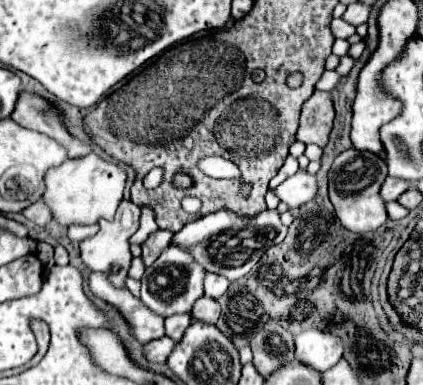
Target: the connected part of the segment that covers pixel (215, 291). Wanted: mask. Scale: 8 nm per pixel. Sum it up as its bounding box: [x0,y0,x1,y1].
[204,273,230,299]

